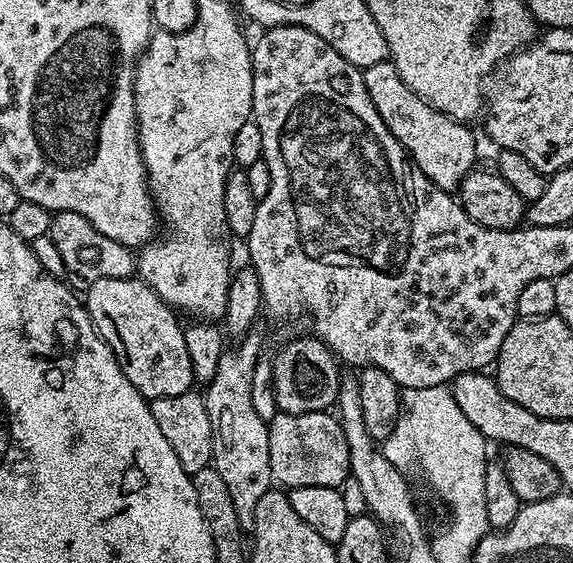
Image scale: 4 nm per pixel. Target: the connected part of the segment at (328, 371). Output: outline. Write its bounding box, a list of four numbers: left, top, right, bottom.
[270,339,341,414]

